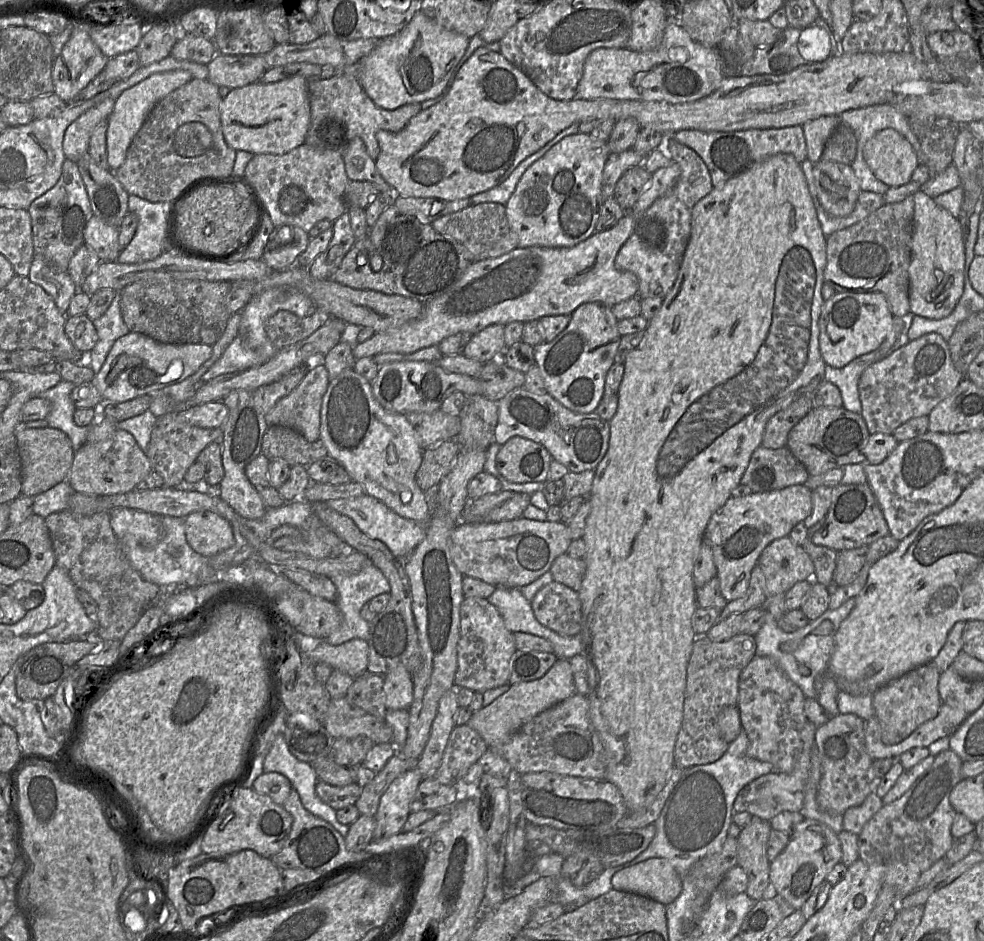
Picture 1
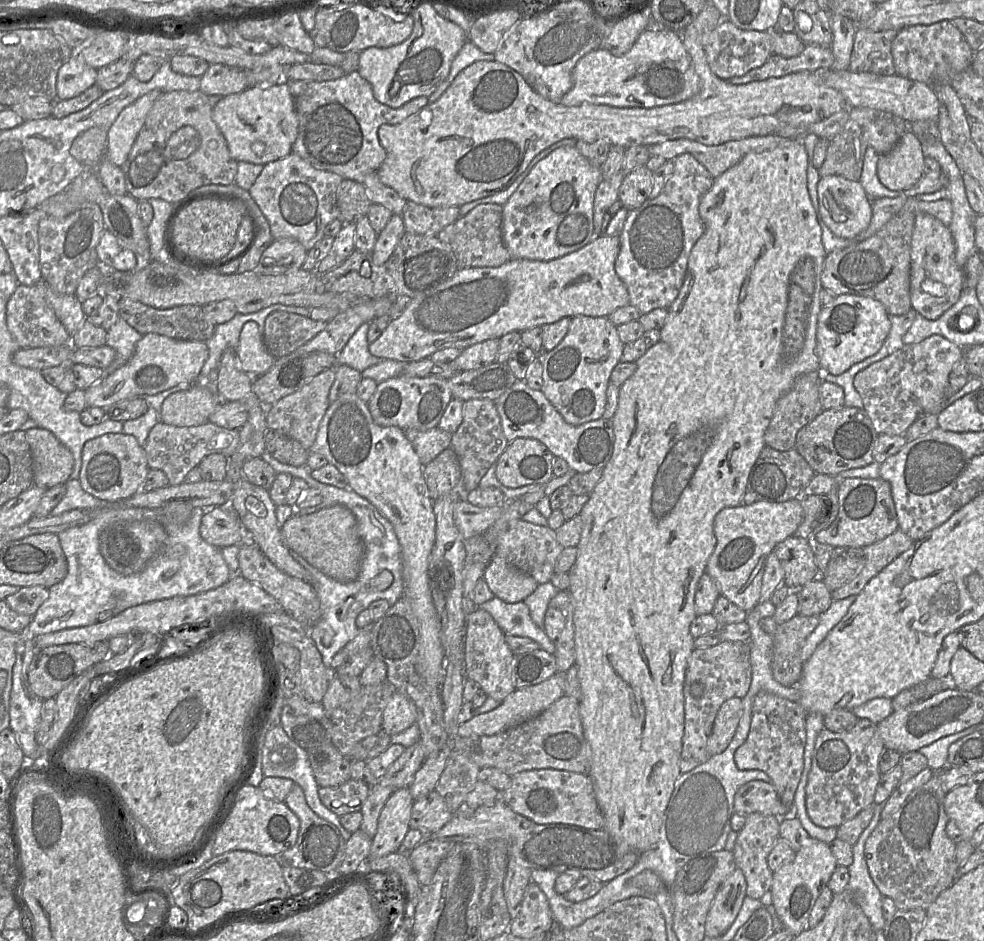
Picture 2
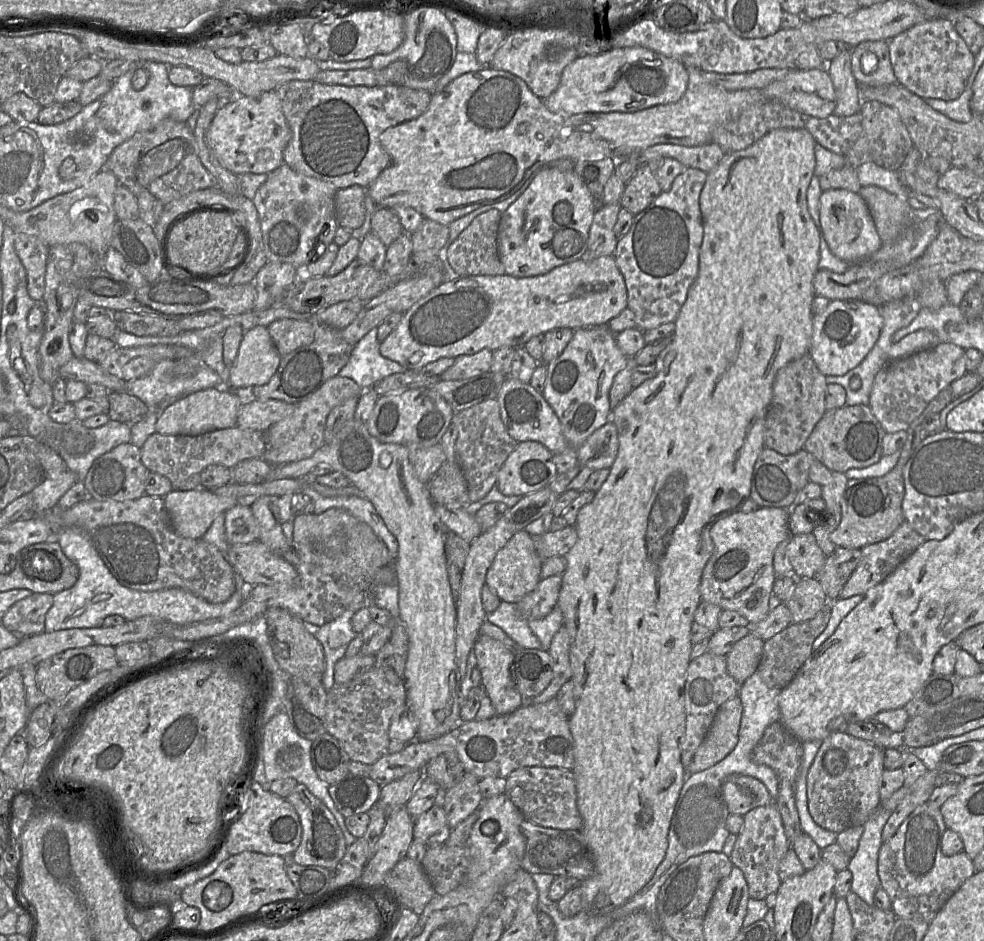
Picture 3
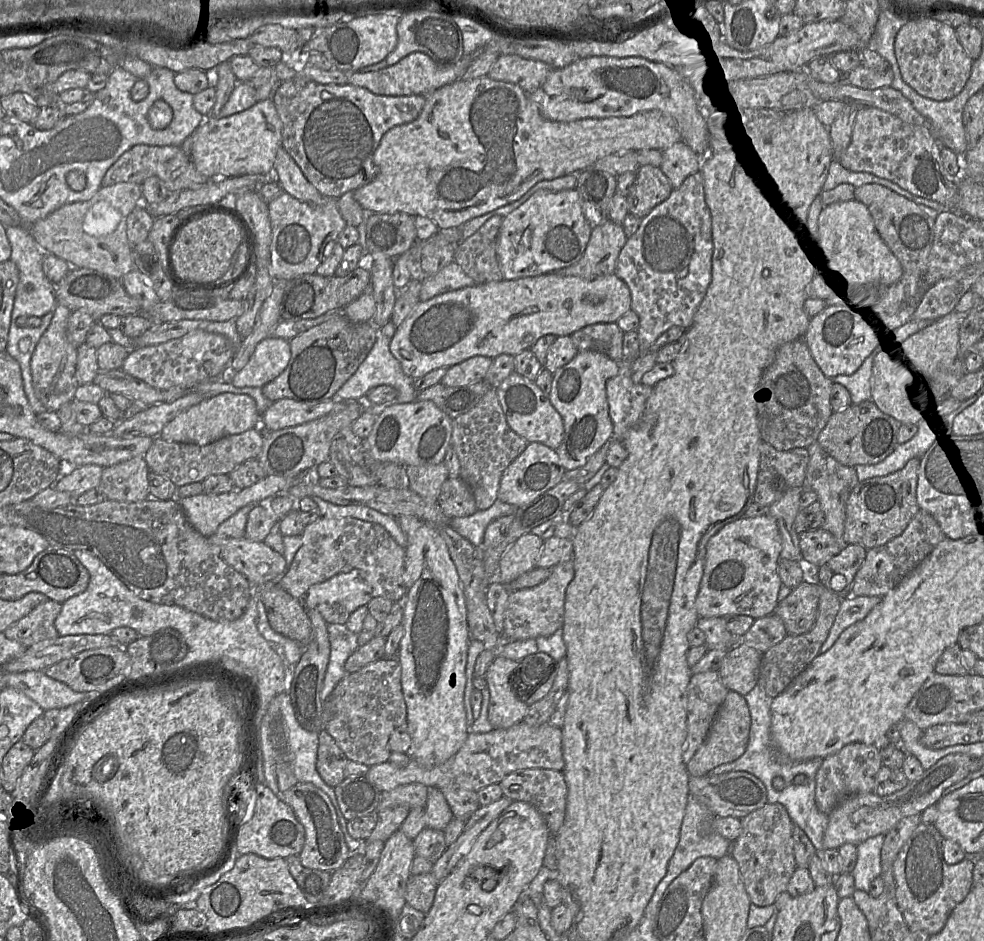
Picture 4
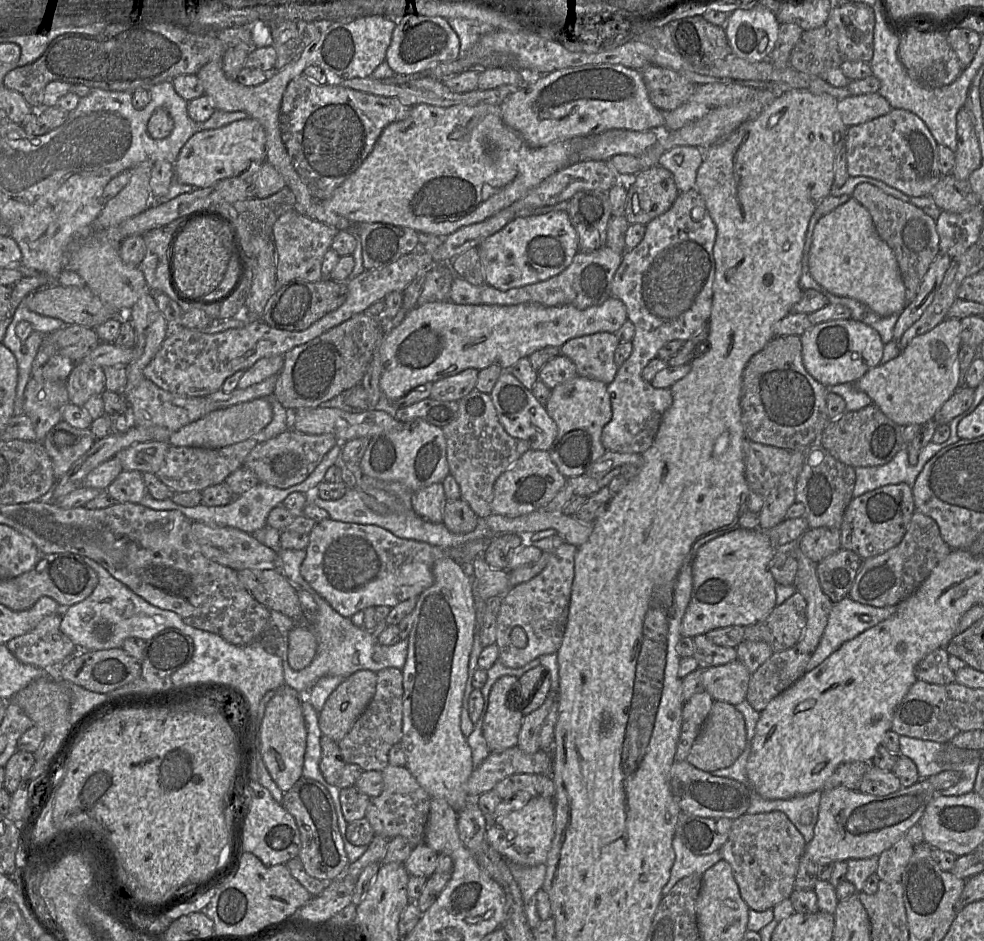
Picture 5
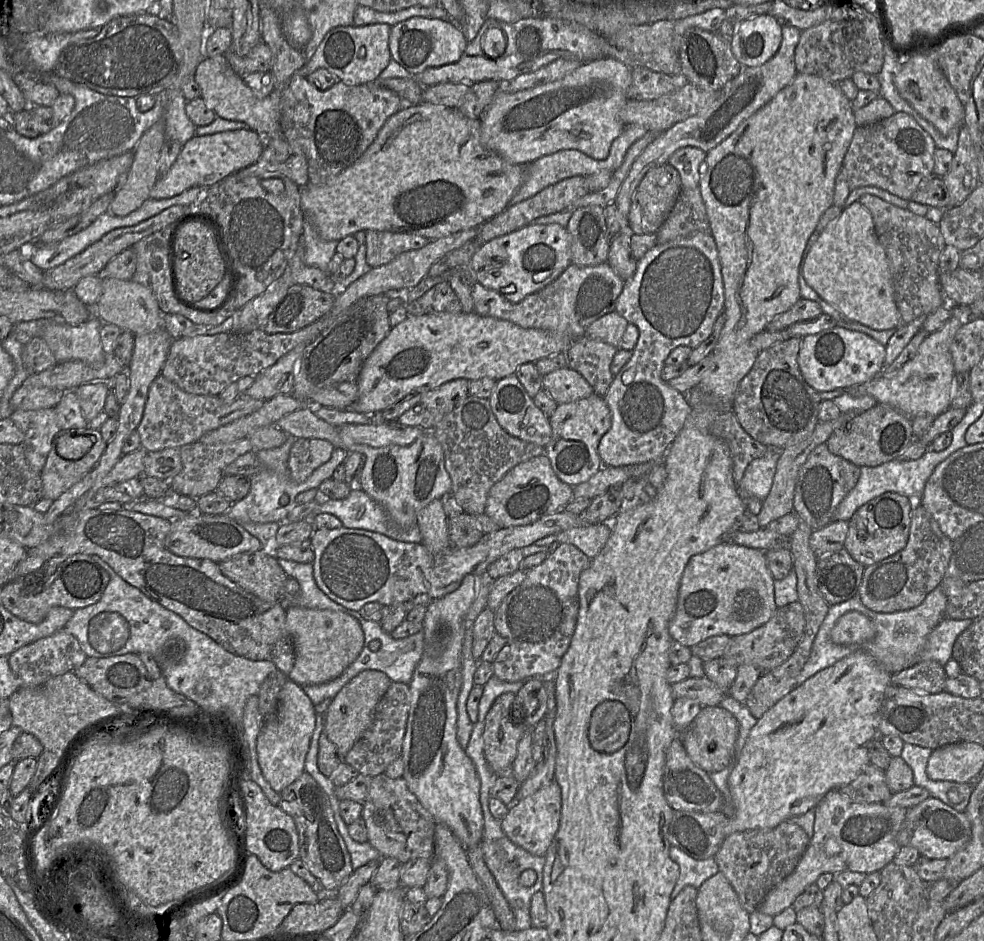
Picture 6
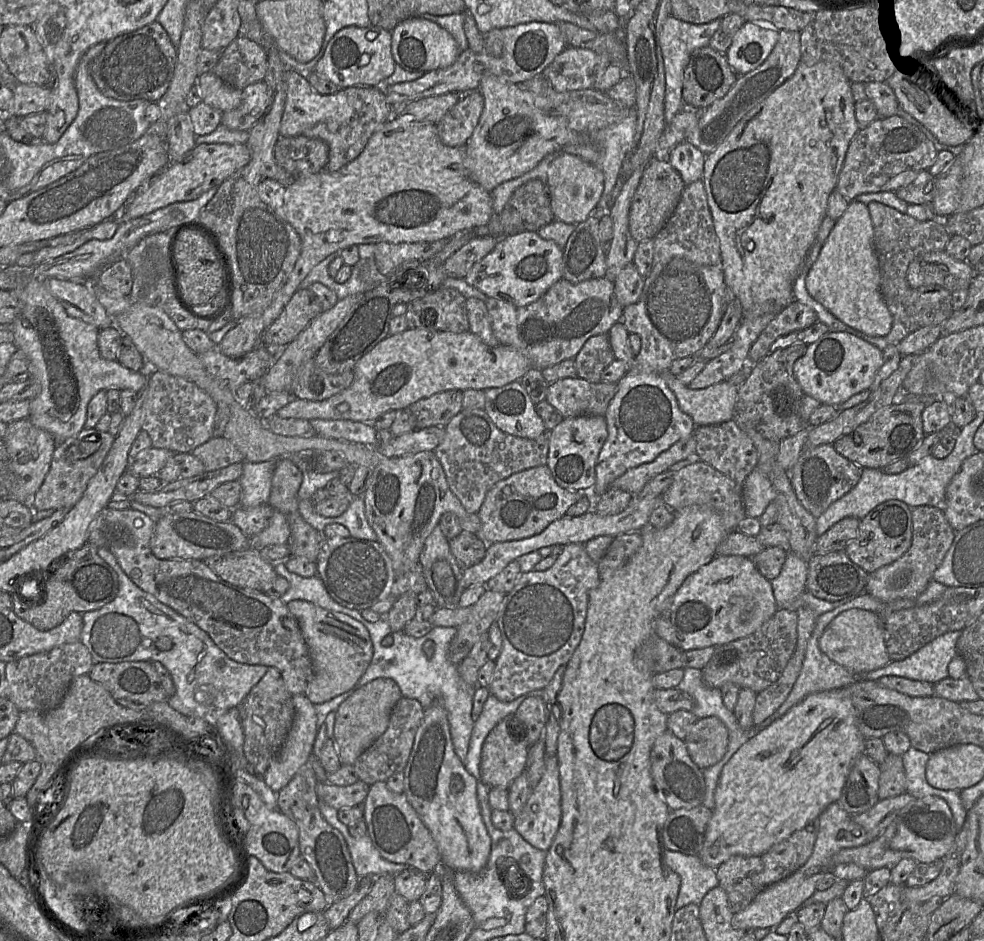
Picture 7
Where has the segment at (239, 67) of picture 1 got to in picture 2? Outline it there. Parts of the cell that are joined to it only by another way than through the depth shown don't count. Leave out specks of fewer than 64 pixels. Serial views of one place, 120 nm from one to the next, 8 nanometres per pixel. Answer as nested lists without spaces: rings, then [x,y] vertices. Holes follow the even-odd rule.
[[[209,64],[200,78],[199,90],[206,95],[222,97],[240,93],[249,86],[244,71],[222,64]]]

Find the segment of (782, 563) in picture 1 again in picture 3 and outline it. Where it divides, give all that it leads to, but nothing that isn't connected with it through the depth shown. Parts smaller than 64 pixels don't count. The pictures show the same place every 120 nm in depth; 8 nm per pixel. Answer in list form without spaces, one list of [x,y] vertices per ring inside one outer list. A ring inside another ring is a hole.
[[[813,533],[791,535],[786,555],[797,579],[816,578],[827,558]]]

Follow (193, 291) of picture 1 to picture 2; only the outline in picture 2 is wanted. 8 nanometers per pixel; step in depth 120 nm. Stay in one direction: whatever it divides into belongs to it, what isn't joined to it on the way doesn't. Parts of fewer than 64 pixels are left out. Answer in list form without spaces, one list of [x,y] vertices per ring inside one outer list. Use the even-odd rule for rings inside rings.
[[[122,297],[118,300],[118,314],[142,335],[155,333],[174,339],[206,342],[213,336],[216,328],[216,325],[204,318],[203,306],[200,305],[181,305],[168,309],[157,309],[128,297]]]

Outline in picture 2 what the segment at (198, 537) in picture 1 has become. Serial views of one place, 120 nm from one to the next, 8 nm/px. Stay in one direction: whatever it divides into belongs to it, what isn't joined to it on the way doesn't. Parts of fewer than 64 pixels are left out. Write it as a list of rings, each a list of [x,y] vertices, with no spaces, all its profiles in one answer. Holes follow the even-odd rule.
[[[229,507],[206,509],[201,518],[200,535],[217,548],[241,545],[248,540],[248,530]]]

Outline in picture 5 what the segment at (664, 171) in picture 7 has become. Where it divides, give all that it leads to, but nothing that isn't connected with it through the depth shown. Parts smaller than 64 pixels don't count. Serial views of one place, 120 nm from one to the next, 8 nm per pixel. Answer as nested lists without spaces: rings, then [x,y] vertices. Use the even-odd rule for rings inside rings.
[[[657,165],[641,170],[628,184],[624,215],[630,224],[643,224],[668,211],[680,191],[673,174]]]

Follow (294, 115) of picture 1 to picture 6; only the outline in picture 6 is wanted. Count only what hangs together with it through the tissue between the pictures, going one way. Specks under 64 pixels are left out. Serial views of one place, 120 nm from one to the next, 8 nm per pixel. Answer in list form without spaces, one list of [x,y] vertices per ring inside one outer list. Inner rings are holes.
[[[244,128],[206,136],[194,136],[183,145],[168,173],[157,180],[150,199],[166,199],[193,187],[209,188],[254,164],[262,155],[265,141],[253,130]]]

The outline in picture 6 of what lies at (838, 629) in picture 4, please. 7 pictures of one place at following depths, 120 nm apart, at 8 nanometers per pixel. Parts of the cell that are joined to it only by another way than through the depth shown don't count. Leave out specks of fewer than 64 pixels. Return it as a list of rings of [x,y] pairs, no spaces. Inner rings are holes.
[[[858,596],[835,605],[830,605],[827,615],[814,639],[810,656],[797,678],[795,687],[801,685],[818,671],[832,666],[837,661],[860,649],[860,646],[838,645],[831,640],[831,631],[836,621],[849,611],[857,611],[864,614],[873,622],[875,631],[878,629],[875,618],[876,615],[881,614],[864,606]]]

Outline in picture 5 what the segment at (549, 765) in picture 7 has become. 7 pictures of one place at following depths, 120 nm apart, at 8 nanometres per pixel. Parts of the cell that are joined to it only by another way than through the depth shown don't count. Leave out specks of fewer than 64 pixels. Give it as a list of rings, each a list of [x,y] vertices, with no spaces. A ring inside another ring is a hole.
[[[533,796],[521,808],[490,822],[486,831],[489,844],[507,861],[524,866],[546,864],[555,834],[554,798]]]

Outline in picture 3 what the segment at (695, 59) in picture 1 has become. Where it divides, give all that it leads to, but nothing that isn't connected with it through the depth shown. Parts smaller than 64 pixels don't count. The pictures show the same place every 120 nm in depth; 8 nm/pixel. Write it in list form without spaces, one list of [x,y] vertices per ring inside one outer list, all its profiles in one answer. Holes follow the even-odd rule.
[[[634,46],[578,56],[561,75],[557,89],[542,99],[554,113],[636,112],[655,105],[677,102],[686,92],[689,75],[685,65],[650,49]]]

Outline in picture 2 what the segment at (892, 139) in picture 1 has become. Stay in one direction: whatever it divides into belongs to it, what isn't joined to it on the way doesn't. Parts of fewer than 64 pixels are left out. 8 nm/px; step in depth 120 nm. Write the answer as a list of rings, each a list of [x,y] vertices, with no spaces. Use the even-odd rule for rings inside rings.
[[[908,130],[889,153],[879,156],[877,176],[888,189],[903,191],[923,177],[924,159],[919,140]]]

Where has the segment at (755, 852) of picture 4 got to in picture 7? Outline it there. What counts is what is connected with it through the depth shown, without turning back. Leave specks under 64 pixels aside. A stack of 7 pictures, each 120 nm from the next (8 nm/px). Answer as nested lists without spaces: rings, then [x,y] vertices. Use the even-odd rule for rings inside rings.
[[[806,827],[793,832],[787,839],[773,845],[758,856],[734,855],[716,869],[719,886],[726,892],[730,909],[734,914],[744,910],[766,887],[788,877],[811,856],[816,841],[816,832]]]

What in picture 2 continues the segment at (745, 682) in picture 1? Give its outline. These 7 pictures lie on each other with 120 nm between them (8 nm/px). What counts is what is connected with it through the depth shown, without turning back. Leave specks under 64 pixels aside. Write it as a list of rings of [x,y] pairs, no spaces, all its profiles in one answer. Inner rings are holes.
[[[766,691],[759,692],[753,702],[748,738],[735,753],[735,762],[740,770],[762,770],[770,776],[788,815],[793,813],[795,794],[804,767],[807,715],[799,702]]]

